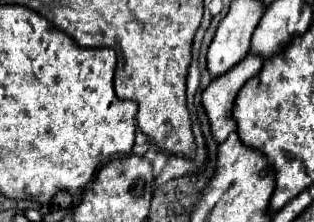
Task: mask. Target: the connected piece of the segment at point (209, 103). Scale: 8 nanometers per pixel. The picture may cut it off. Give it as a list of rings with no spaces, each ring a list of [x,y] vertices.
[[[249,52],[243,62],[233,66],[233,70],[227,70],[225,74],[217,76],[203,92],[203,108],[209,116],[209,124],[213,130],[213,136],[217,142],[223,142],[229,132],[237,128],[237,122],[233,118],[233,104],[237,98],[237,92],[241,86],[253,78],[263,66],[261,56]]]

